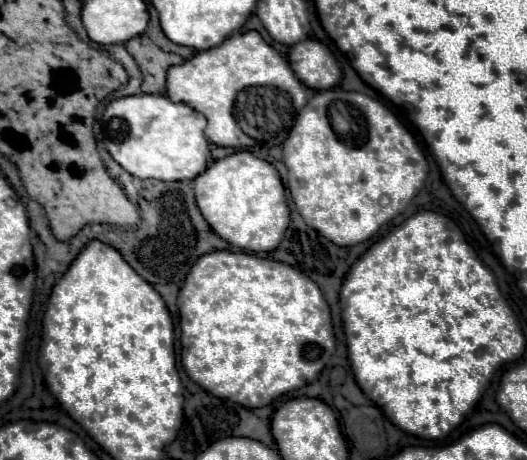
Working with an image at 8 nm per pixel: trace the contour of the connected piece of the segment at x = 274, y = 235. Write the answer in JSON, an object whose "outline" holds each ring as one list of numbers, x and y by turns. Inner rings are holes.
{"outline":[[236,152,212,162,194,180,196,204,212,230,232,246,248,252,272,252,284,238,290,210,284,202,284,186,272,164,250,152]]}

